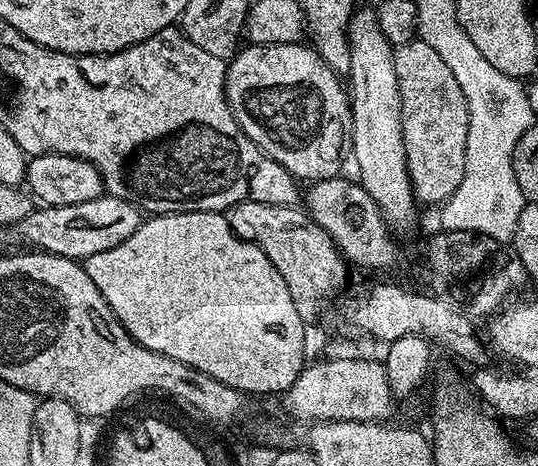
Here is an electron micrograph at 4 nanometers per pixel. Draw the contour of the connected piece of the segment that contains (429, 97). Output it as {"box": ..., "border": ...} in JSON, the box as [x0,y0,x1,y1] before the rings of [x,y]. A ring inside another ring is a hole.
{"box":[395,40,469,206],"border":[[[421,40],[410,41],[395,49],[397,87],[401,91],[401,127],[405,139],[405,159],[415,200],[420,206],[442,206],[457,191],[465,173],[465,139],[469,139],[469,103],[461,95],[461,87],[453,71],[443,62],[441,55]]]}

